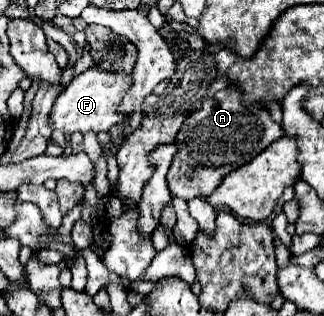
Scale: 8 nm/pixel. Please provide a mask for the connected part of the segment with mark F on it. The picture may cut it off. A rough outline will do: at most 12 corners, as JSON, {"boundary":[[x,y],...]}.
{"boundary":[[93,66],[57,96],[55,130],[107,132],[133,72]]}

